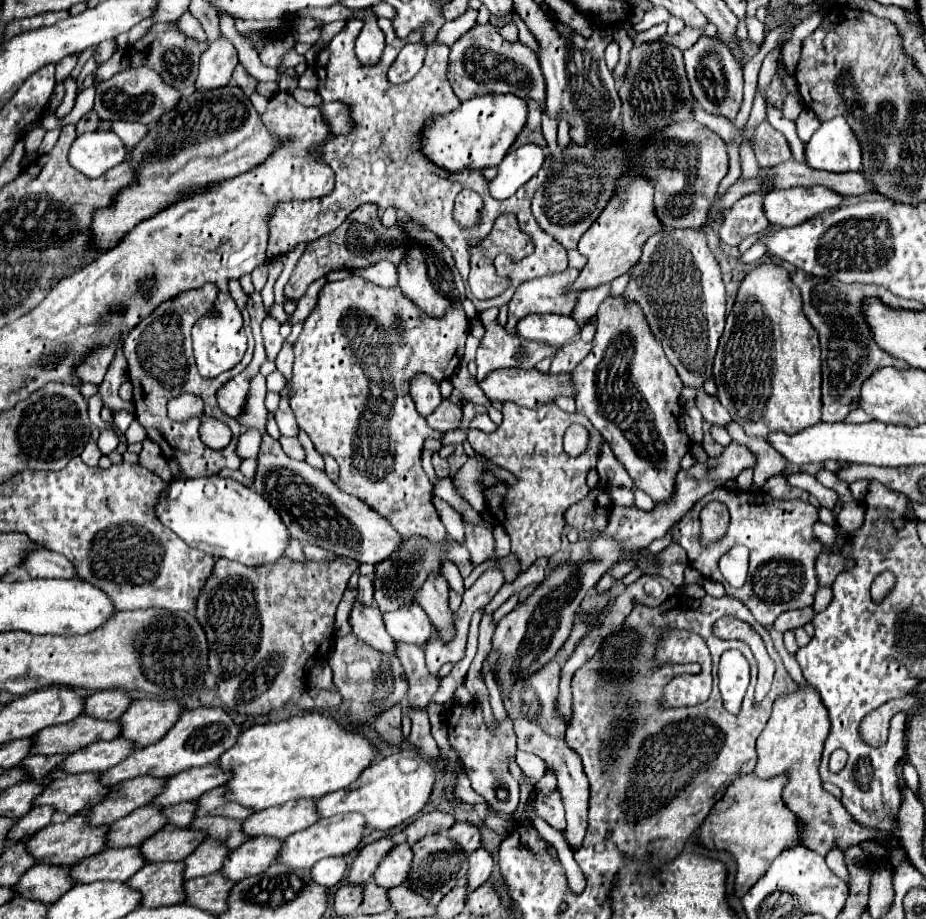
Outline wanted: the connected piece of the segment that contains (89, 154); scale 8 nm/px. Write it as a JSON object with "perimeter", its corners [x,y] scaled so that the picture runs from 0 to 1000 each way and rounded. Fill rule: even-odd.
{"perimeter":[[[99,143],[82,149],[76,160],[76,180],[95,193],[108,193],[112,186],[130,180],[136,171],[136,158],[121,143]]]}

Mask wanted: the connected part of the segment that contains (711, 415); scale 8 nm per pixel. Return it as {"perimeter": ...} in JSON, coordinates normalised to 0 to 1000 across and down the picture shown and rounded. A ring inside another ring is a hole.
{"perimeter":[[[752,425],[752,443],[756,445],[758,454],[765,458],[765,460],[778,460],[778,462],[784,462],[788,458],[788,452],[786,447],[778,441],[775,432],[769,432],[765,430],[762,425]]]}

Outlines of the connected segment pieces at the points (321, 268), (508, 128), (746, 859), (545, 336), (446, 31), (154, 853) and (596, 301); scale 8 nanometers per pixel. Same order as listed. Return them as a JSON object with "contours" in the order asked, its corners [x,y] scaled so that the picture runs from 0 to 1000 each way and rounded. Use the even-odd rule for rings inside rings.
{"contours":[[[[395,221],[393,225],[387,225],[376,234],[376,238],[359,254],[337,262],[330,267],[328,277],[322,282],[315,301],[307,314],[309,325],[324,325],[333,310],[346,301],[352,301],[356,295],[380,295],[380,293],[393,293],[402,291],[413,282],[419,282],[428,291],[434,286],[436,277],[441,277],[441,256],[432,247],[432,243],[423,247],[415,247],[408,236],[408,225],[404,221]]],[[[521,103],[501,110],[492,121],[467,127],[458,140],[458,169],[473,182],[495,188],[501,184],[536,182],[566,140],[570,112],[559,103]]],[[[814,841],[797,843],[790,854],[786,854],[782,867],[769,878],[762,889],[754,917],[762,922],[784,924],[793,930],[797,939],[793,972],[801,976],[825,948],[834,941],[834,937],[849,924],[864,919],[864,896],[860,896],[860,887],[847,878],[844,859],[851,852],[851,843],[838,843],[838,848],[816,848]]],[[[570,343],[559,351],[559,365],[566,369],[607,378],[626,367],[626,354],[611,343]]],[[[505,8],[497,18],[488,21],[488,23],[482,23],[482,25],[477,27],[477,32],[471,36],[471,42],[469,42],[469,45],[482,47],[484,51],[490,49],[490,45],[492,45],[497,38],[501,38],[501,36],[514,25],[514,18],[516,18],[516,12],[510,10],[510,8]]],[[[179,898],[151,919],[151,930],[158,939],[197,937],[201,930],[205,930],[205,926],[210,926],[210,922],[218,917],[220,911],[220,904],[205,904]]],[[[650,308],[648,312],[639,312],[635,317],[629,317],[622,330],[622,336],[618,338],[618,345],[631,354],[635,347],[639,347],[646,338],[646,332],[659,321],[659,308]]]]}

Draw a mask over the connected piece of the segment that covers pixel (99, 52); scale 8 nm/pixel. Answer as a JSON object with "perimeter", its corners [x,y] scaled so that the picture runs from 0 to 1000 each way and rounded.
{"perimeter":[[[117,42],[114,45],[111,45],[104,51],[102,55],[102,63],[106,72],[112,70],[122,60],[125,51],[125,42]]]}

